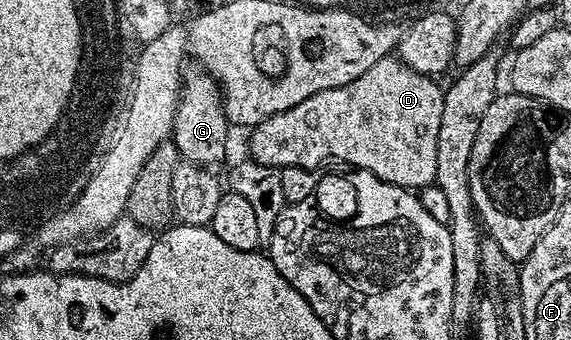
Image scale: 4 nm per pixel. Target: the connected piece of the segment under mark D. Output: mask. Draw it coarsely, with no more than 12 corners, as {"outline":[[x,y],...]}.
{"outline":[[398,57],[255,125],[268,168],[322,162],[418,192],[444,87]]}

